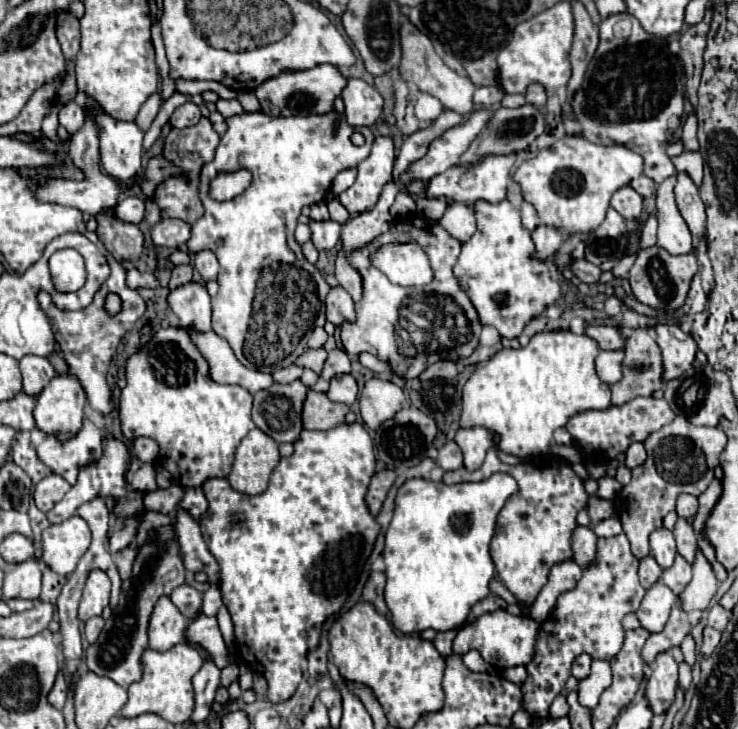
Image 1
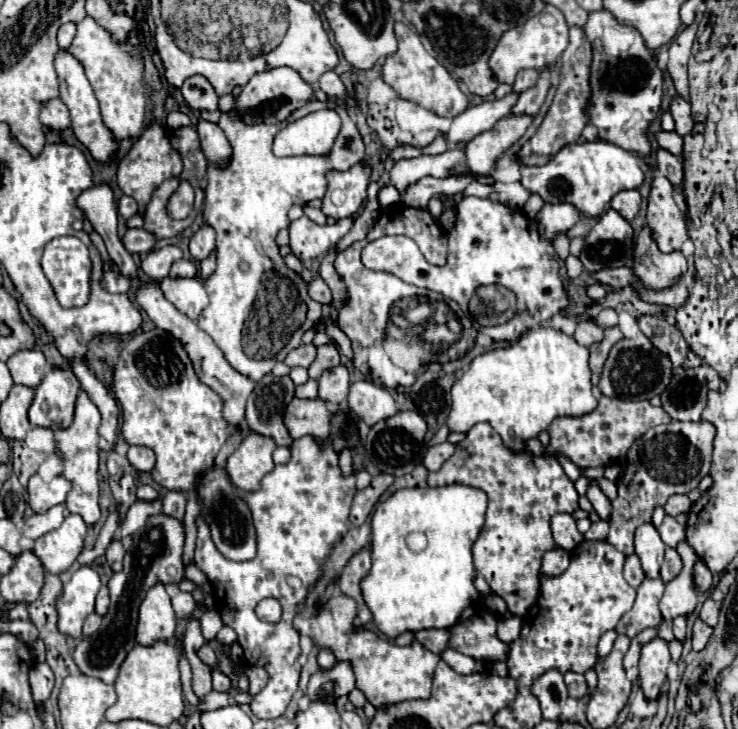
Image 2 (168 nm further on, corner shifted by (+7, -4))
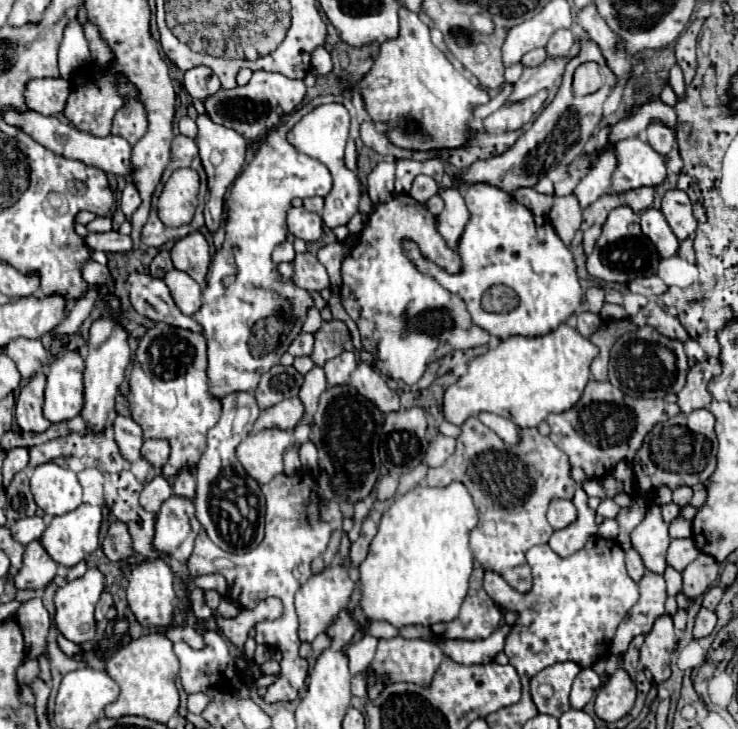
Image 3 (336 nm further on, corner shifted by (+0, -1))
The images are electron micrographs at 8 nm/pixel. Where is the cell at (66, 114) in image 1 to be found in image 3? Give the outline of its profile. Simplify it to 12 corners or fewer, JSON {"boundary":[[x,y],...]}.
{"boundary":[[35,78],[23,96],[45,116],[63,112],[71,86],[65,78]]}

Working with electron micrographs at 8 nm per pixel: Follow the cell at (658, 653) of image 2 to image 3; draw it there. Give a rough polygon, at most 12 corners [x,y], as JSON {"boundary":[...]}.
{"boundary":[[663,614],[641,646],[641,662],[659,684],[671,676],[677,638]]}

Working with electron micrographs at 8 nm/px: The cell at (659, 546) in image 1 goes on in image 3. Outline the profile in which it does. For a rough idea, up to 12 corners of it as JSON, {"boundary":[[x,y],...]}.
{"boundary":[[657,504],[633,528],[631,544],[647,570],[665,572],[671,544]]}

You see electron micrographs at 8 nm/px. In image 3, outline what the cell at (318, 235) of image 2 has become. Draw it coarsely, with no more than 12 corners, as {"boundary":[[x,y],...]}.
{"boundary":[[291,206],[287,228],[295,238],[315,242],[321,236],[319,214]]}

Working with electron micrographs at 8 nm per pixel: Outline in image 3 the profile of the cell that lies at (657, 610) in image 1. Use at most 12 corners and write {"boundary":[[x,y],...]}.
{"boundary":[[645,572],[639,600],[619,624],[611,654],[647,634],[665,612],[665,580]]}

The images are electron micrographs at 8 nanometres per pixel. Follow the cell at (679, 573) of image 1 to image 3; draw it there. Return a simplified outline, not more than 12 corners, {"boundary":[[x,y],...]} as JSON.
{"boundary":[[693,538],[673,540],[667,564],[681,572],[701,550]]}

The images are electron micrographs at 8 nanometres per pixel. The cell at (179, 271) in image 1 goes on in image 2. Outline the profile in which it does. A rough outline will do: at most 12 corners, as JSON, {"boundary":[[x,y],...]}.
{"boundary":[[190,259],[174,261],[170,277],[194,277],[196,263]]}

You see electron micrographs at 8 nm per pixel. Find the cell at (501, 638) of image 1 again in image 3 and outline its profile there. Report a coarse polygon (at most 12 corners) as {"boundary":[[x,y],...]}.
{"boundary":[[475,568],[459,616],[433,624],[437,638],[481,640],[499,626],[499,606]]}

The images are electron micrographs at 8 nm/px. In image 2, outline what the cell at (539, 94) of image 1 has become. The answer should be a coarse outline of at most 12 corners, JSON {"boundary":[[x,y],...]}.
{"boundary":[[534,69],[518,73],[514,93],[534,87],[538,73]]}

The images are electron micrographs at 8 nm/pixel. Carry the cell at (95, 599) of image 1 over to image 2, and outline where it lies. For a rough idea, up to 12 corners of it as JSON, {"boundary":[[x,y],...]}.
{"boundary":[[84,565],[56,601],[58,629],[82,635],[100,591],[98,573]]}

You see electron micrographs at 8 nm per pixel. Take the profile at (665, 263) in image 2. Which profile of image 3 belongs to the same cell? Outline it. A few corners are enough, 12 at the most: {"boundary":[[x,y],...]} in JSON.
{"boundary":[[657,208],[641,214],[641,230],[661,258],[679,250],[679,240]]}

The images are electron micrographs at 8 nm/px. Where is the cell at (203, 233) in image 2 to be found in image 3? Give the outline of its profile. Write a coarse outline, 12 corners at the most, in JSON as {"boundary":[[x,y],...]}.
{"boundary":[[197,116],[197,146],[209,178],[205,226],[217,232],[223,196],[239,176],[247,142]]}

